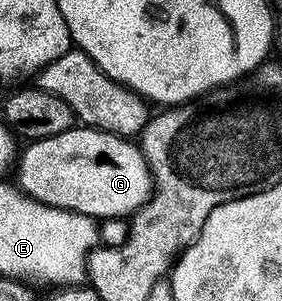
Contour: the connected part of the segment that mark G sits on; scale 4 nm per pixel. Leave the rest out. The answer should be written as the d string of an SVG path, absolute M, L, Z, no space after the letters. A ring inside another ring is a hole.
M76 125L65 133L57 133L57 137L37 139L28 142L26 146L17 155L17 186L29 197L45 205L75 211L79 215L89 215L96 221L102 221L130 217L151 198L151 170L147 167L140 144L130 138L98 131L96 127Z

